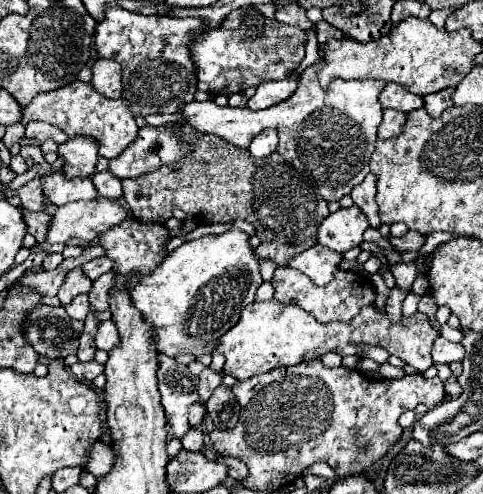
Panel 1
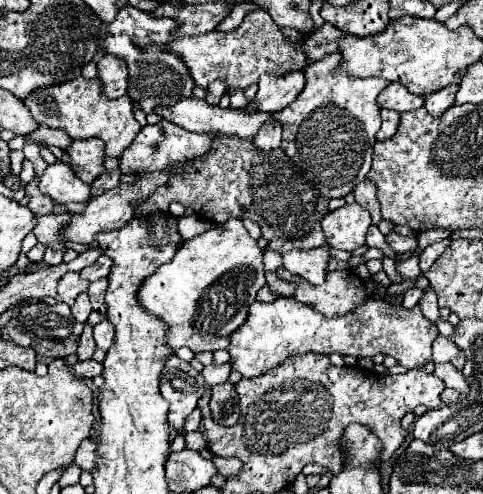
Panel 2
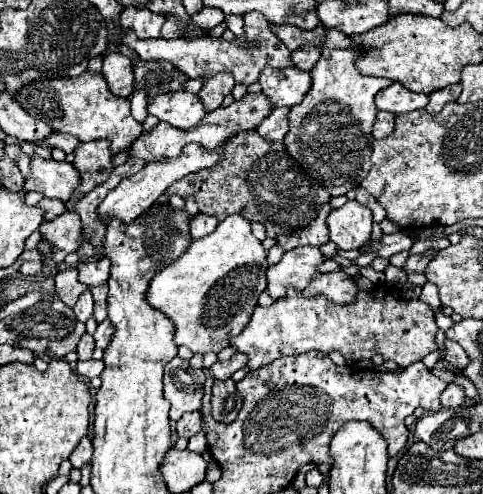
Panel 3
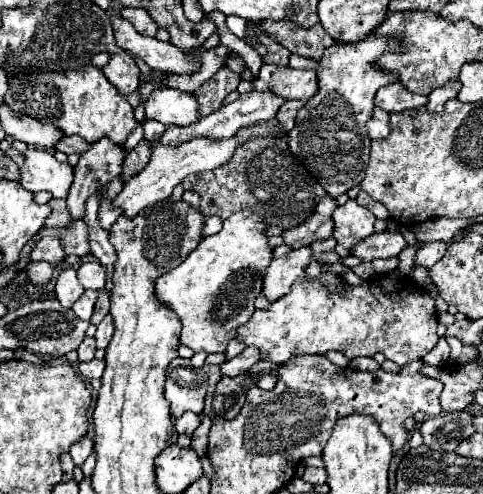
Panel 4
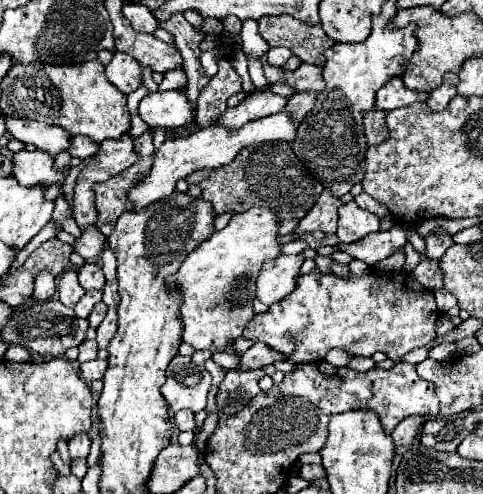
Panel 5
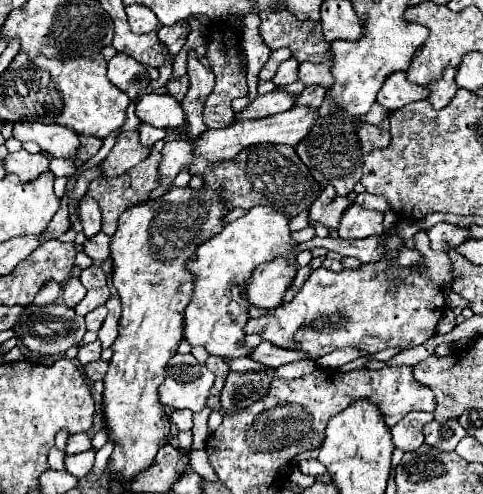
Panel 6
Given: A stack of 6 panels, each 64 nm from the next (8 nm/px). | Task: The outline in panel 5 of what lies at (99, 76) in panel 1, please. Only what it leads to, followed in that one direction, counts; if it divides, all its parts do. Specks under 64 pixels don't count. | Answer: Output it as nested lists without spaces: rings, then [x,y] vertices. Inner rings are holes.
[[[114,52],[112,62],[106,66],[106,76],[124,94],[130,94],[138,86],[142,86],[142,70],[138,62],[122,52]]]

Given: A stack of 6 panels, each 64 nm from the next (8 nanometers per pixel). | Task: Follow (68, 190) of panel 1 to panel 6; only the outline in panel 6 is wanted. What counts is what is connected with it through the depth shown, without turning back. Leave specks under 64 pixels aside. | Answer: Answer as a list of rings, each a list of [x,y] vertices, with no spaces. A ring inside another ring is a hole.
[[[18,150],[14,154],[8,154],[4,158],[4,168],[8,174],[18,174],[20,182],[30,182],[38,178],[40,174],[48,172],[50,168],[50,158],[44,152],[30,154],[26,150]]]

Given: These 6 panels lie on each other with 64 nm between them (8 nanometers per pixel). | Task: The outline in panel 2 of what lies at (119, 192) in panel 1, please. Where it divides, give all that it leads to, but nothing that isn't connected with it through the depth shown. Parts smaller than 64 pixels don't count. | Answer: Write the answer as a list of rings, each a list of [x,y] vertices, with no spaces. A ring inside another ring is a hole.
[[[112,170],[112,172],[104,172],[100,174],[94,182],[92,182],[92,196],[100,196],[110,188],[116,188],[120,184],[120,172]]]

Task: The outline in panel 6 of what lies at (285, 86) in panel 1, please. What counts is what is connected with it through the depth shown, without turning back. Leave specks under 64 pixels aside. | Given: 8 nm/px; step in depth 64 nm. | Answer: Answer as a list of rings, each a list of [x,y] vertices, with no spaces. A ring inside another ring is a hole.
[[[302,62],[298,68],[298,80],[304,86],[312,86],[312,84],[320,84],[324,88],[332,86],[332,74],[330,74],[330,62],[322,62],[322,64],[312,64],[312,62]]]

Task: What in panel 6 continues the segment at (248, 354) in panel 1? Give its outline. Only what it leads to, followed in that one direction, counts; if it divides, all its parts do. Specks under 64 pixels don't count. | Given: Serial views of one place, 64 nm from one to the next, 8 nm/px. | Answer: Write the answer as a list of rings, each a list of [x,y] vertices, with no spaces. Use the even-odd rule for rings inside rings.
[[[390,240],[388,256],[382,262],[362,264],[358,270],[312,270],[302,290],[290,302],[268,310],[260,318],[252,318],[244,332],[258,334],[280,348],[304,352],[312,360],[346,346],[370,356],[386,348],[408,350],[420,346],[436,332],[444,310],[444,296],[436,284],[418,276],[416,266],[396,268],[388,264],[402,244],[402,240]]]

